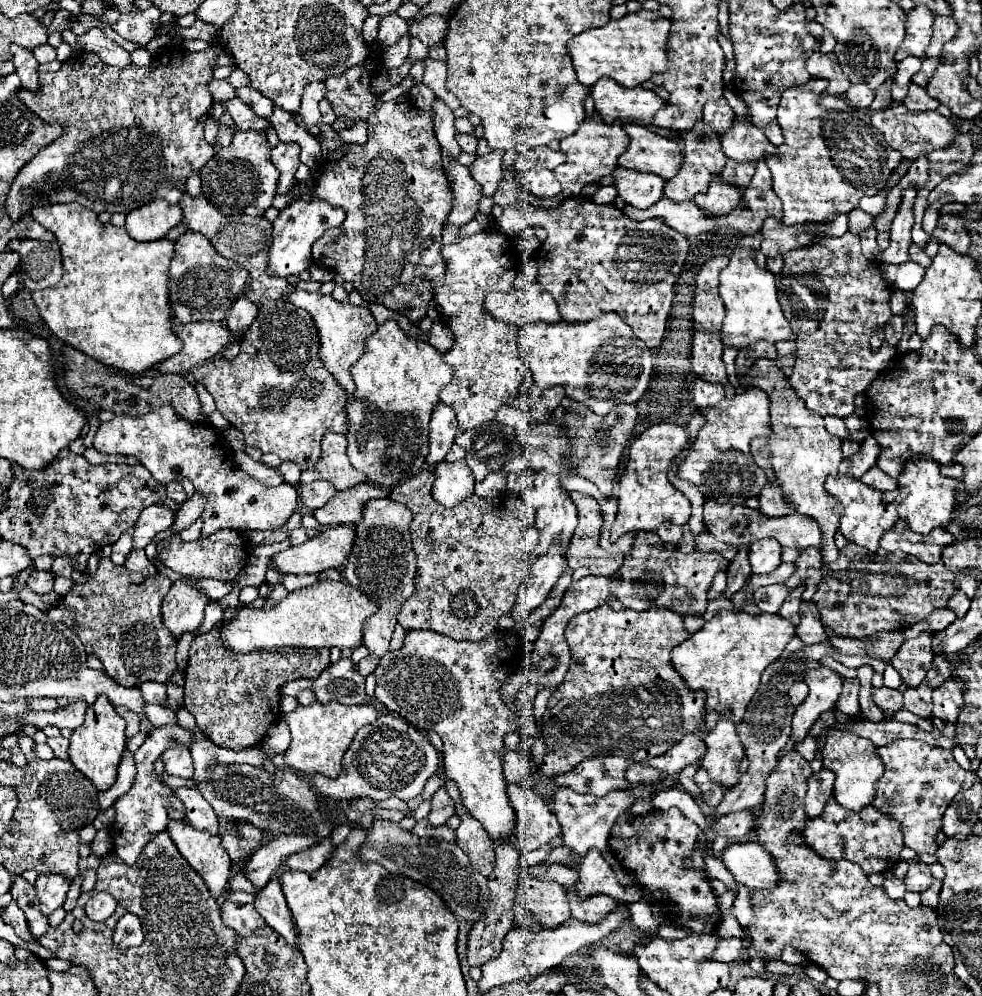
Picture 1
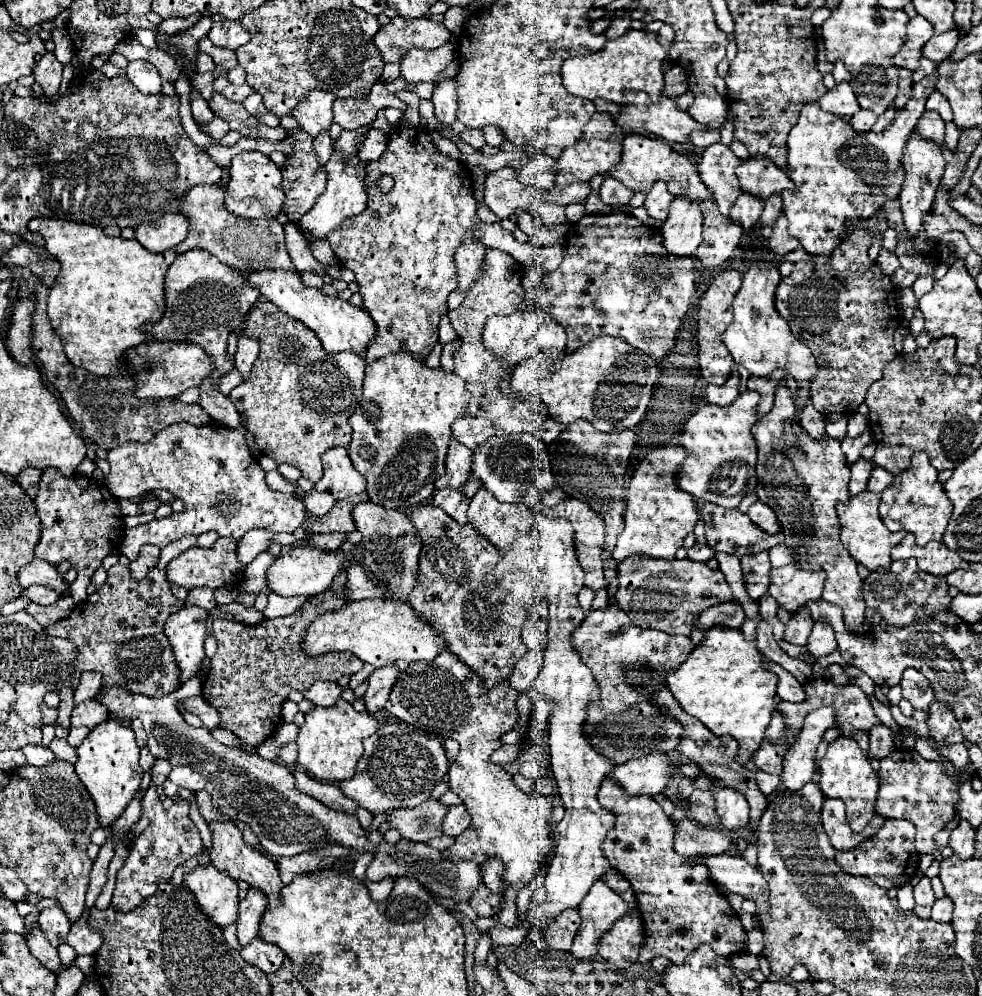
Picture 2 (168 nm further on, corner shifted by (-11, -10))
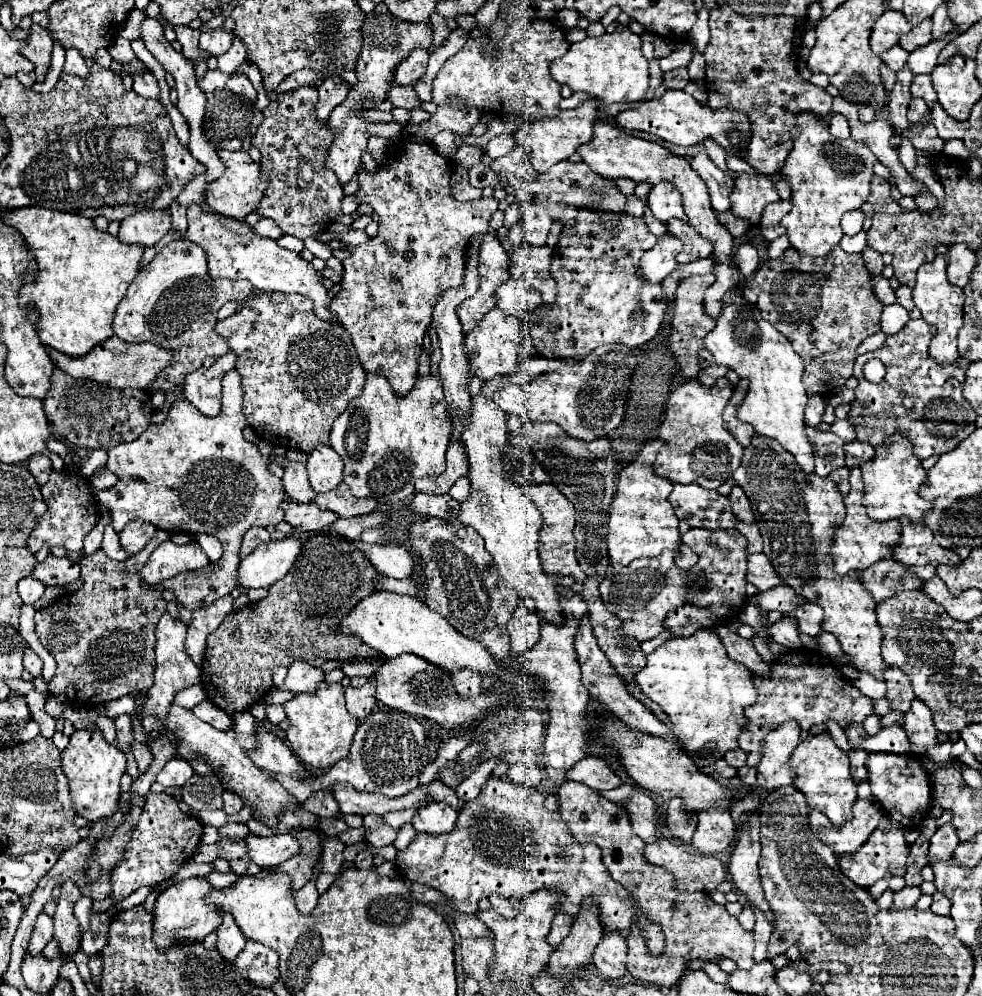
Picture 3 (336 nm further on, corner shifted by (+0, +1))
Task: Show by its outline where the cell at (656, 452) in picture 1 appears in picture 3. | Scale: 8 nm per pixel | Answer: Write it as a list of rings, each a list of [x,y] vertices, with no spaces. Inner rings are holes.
[[[631,462],[619,474],[617,492],[611,504],[609,516],[609,532],[607,532],[607,546],[609,546],[609,562],[613,574],[617,574],[623,566],[637,558],[653,558],[659,556],[665,548],[677,550],[681,536],[679,536],[679,520],[669,504],[669,492],[673,490],[673,482],[667,478],[659,478],[649,464]]]

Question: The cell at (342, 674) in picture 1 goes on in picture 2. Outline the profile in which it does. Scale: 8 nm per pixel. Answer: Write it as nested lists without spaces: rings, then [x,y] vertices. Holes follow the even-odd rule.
[[[316,681],[316,683],[312,683],[304,691],[304,697],[310,699],[314,705],[332,707],[336,703],[336,699],[340,697],[340,693],[342,693],[342,687],[338,683],[332,683],[332,681]]]

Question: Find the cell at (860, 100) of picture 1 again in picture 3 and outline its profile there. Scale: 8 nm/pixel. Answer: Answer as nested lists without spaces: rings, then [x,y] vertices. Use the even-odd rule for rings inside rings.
[[[833,114],[831,122],[829,122],[829,132],[833,132],[833,136],[845,140],[849,138],[849,122],[843,114]]]

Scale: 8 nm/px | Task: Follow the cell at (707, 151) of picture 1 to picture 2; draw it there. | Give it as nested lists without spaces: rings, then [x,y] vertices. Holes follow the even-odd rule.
[[[674,199],[666,223],[660,229],[668,255],[694,257],[702,243],[702,213],[698,203]]]

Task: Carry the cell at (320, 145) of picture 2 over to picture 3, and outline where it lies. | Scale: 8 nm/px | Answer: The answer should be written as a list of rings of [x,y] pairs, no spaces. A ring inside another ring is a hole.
[[[323,80],[319,86],[319,102],[315,104],[315,116],[321,124],[327,122],[329,112],[347,98],[347,88],[337,80]]]

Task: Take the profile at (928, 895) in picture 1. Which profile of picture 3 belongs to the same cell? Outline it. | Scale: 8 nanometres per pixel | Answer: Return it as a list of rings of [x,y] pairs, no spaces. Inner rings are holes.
[[[935,892],[935,894],[933,894],[933,904],[931,904],[931,910],[933,910],[935,914],[949,916],[949,908],[951,908],[949,898],[947,898],[943,892]]]

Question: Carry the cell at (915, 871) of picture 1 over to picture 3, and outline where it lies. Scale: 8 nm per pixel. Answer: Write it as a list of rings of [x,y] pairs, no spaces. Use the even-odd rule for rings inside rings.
[[[905,886],[899,892],[895,892],[895,900],[893,900],[893,908],[911,908],[921,896],[921,888],[919,886]]]

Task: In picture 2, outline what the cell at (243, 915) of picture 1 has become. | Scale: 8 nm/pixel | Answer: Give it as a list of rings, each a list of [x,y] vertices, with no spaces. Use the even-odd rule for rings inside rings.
[[[252,939],[250,947],[240,949],[240,955],[246,963],[258,967],[260,971],[264,971],[266,975],[276,973],[282,963],[284,963],[284,951],[280,951],[280,947],[272,945],[272,943],[264,943],[262,939]]]

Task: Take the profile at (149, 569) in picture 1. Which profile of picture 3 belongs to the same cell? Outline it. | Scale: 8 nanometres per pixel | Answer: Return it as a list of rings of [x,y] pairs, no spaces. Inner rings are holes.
[[[133,520],[129,522],[121,532],[121,548],[133,556],[137,552],[141,552],[141,548],[145,548],[145,544],[153,538],[155,528],[149,522],[141,522],[141,520]]]

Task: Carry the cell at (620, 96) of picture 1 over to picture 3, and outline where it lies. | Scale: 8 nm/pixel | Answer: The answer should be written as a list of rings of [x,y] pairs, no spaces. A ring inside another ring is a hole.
[[[665,90],[665,94],[661,98],[645,100],[645,102],[641,102],[641,108],[621,112],[617,116],[617,124],[623,128],[629,128],[629,130],[651,132],[651,134],[659,136],[661,140],[667,140],[667,142],[679,144],[679,146],[691,146],[691,144],[703,142],[703,138],[711,136],[727,150],[735,150],[729,144],[727,130],[741,130],[741,132],[745,132],[745,136],[749,136],[749,120],[745,116],[745,112],[737,112],[737,110],[729,110],[729,108],[711,110],[709,106],[701,106],[693,96],[685,94],[683,90]]]

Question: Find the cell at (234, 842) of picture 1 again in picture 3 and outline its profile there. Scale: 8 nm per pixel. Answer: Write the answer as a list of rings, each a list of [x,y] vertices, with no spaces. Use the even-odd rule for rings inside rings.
[[[223,792],[223,812],[225,814],[237,814],[243,808],[243,802],[239,796],[231,792]]]

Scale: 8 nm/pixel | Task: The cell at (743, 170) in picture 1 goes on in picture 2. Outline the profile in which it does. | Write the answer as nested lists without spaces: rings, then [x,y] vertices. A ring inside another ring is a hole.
[[[740,195],[740,199],[734,203],[734,207],[730,211],[730,219],[734,223],[738,223],[744,231],[748,231],[758,223],[762,209],[764,207],[760,207],[760,203],[756,203],[756,199],[748,199],[748,195]]]

